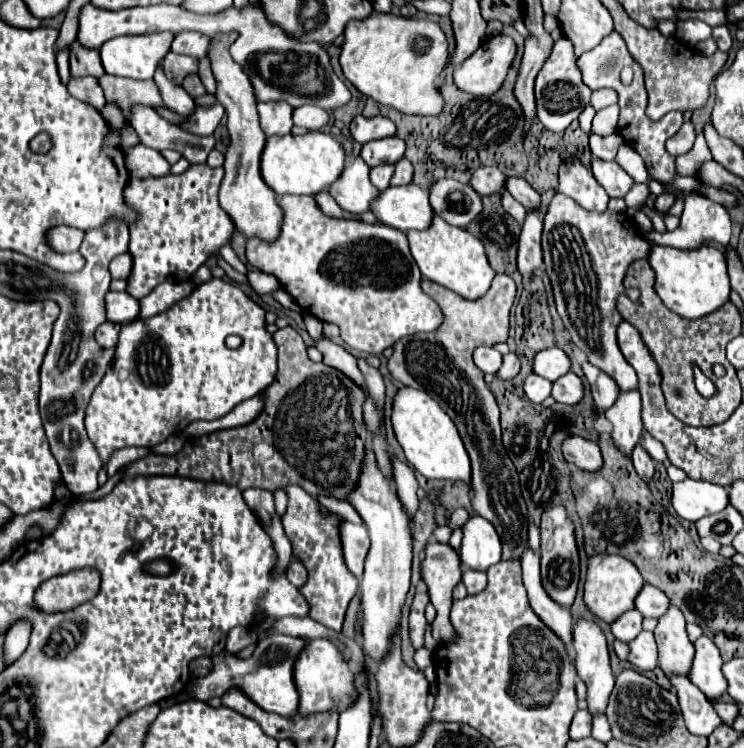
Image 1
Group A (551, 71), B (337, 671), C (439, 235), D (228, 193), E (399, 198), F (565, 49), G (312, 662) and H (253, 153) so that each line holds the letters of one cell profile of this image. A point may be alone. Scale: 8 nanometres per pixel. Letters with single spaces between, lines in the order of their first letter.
A F
B G
C
D H
E

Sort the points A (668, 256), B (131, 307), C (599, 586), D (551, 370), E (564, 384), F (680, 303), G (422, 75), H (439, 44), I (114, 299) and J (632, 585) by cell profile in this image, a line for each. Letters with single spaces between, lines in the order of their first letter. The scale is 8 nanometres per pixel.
A F
B I
C J
D
E
G H

